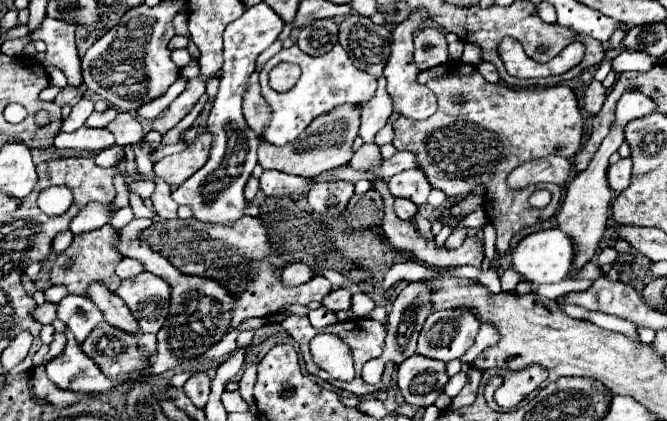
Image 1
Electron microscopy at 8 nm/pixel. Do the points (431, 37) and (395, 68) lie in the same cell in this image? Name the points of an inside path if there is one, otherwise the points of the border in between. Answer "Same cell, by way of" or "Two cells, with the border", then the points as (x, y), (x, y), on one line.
Two cells, with the border (417, 32), (415, 33), (413, 39), (415, 48), (414, 62), (416, 62), (418, 68), (421, 71)

